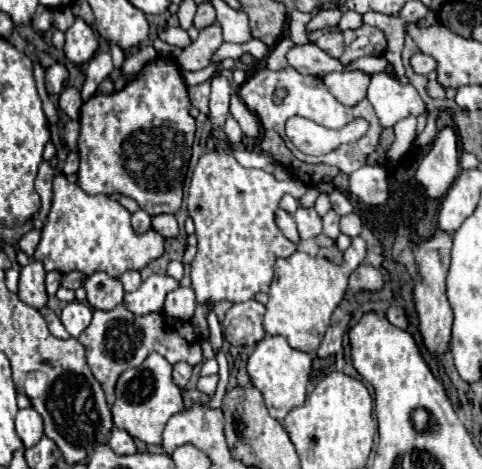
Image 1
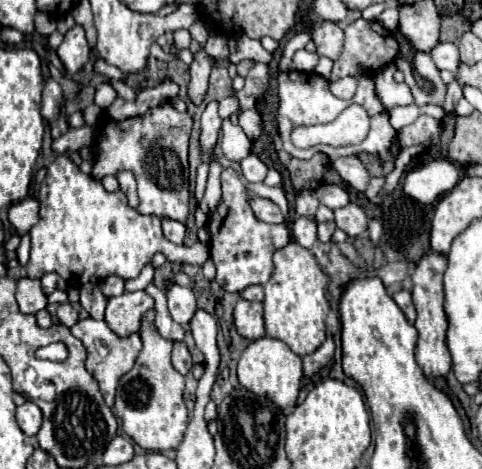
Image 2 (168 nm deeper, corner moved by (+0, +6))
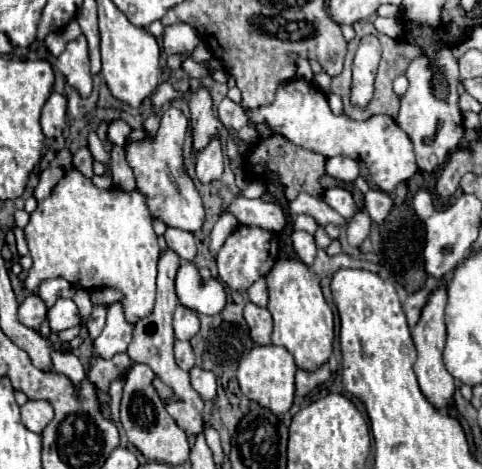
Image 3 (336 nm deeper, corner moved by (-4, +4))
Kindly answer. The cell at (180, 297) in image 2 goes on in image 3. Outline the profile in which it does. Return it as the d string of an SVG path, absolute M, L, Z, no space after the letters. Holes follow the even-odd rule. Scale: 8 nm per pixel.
M182 304L174 312L174 334L178 340L190 340L200 330L198 314Z

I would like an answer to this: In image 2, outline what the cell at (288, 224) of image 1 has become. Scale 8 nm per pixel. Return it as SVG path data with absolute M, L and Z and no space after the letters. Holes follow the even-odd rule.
M254 196L254 198L250 198L250 208L252 208L252 212L258 220L264 220L264 222L270 222L270 224L282 224L284 222L280 208L272 200Z

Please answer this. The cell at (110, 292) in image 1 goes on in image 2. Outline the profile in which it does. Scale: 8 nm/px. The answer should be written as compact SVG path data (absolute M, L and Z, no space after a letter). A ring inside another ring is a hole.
M84 284L80 288L80 304L90 314L90 318L102 320L104 310L106 310L106 302L108 302L108 298L100 292L98 284Z

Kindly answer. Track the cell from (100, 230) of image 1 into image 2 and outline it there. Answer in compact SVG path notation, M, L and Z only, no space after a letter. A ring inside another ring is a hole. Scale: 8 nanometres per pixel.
M56 156L48 166L46 178L40 184L38 222L30 230L30 262L28 278L42 278L46 272L60 274L70 286L78 288L86 282L102 282L108 276L122 280L136 278L156 252L162 252L170 262L200 266L208 258L208 246L196 242L192 248L172 244L164 238L160 218L142 216L130 208L124 192L106 192L104 186L80 172L68 156Z

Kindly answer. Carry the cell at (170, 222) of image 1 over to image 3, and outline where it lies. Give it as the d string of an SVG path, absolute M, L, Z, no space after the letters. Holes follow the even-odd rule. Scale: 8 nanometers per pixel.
M168 228L166 234L166 244L170 250L174 250L182 260L194 260L196 256L196 242L194 242L194 234L180 230L180 228Z

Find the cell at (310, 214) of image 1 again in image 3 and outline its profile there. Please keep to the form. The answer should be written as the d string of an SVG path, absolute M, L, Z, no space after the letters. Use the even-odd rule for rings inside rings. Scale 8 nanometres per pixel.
M296 230L296 232L292 234L292 242L294 242L294 250L296 250L298 258L300 258L304 264L312 266L314 256L316 256L316 240L314 240L314 236L308 234L308 232Z

